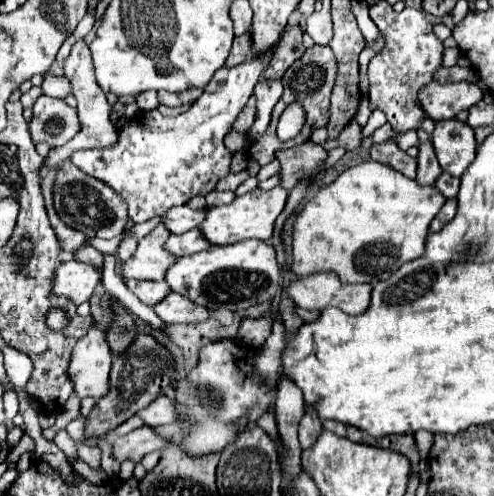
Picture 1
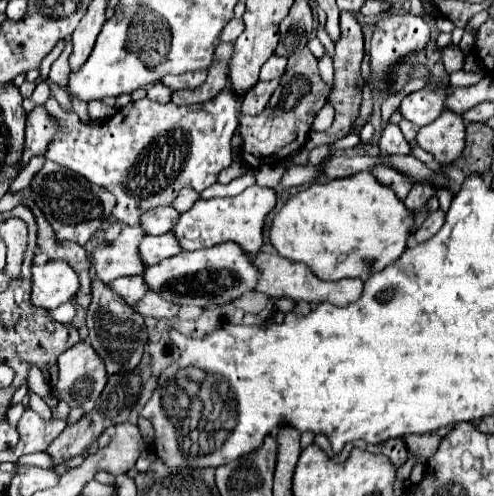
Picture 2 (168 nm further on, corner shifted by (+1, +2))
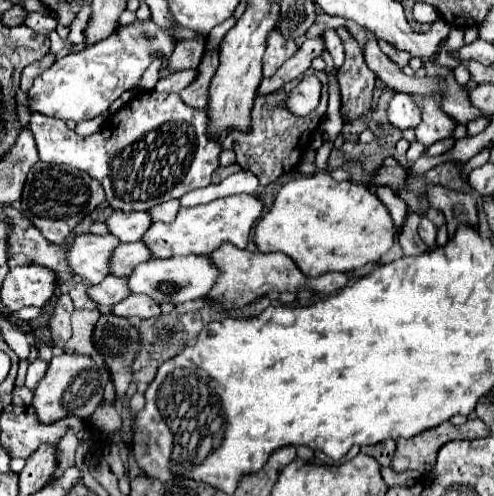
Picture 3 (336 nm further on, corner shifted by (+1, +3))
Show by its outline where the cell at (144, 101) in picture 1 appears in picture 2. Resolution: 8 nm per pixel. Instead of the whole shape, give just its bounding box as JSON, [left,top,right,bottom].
[147,83,171,103]

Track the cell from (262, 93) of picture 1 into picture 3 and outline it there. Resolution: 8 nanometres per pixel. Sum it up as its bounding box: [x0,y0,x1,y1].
[263,30,297,78]

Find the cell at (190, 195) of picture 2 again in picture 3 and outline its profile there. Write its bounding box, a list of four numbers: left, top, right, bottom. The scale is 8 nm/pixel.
[149,200,179,222]

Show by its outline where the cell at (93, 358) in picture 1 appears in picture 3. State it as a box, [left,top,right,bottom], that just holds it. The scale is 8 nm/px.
[33,354,109,424]

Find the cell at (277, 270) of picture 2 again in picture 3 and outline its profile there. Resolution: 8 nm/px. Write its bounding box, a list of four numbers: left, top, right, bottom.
[209,244,347,312]

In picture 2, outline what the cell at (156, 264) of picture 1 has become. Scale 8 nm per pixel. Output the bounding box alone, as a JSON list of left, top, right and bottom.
[91,225,147,283]

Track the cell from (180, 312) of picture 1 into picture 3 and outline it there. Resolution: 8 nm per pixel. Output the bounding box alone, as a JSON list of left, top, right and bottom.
[111,294,161,318]

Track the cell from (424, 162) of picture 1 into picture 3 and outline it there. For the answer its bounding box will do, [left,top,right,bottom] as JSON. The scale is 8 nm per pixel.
[399,214,429,256]

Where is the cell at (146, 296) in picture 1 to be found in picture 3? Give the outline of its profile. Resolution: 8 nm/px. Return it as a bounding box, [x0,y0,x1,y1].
[87,276,129,306]

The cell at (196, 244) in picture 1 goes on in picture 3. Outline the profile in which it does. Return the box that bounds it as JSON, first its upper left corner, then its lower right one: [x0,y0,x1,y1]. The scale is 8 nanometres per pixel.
[109,240,149,278]

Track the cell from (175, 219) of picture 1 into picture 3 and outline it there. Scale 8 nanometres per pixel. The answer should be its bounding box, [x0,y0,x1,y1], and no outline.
[107,212,151,242]

